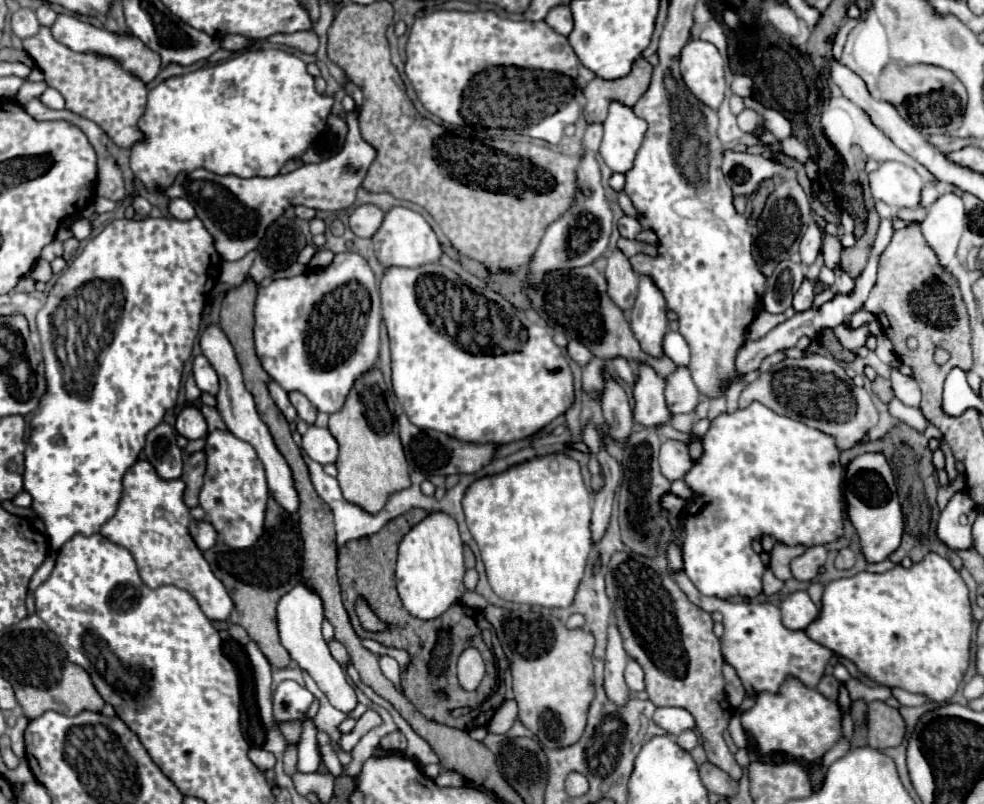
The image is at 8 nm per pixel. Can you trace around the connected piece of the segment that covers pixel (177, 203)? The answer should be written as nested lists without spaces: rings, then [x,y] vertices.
[[[175,198],[175,200],[171,200],[171,204],[169,204],[169,212],[171,212],[177,220],[191,220],[191,218],[195,218],[195,210],[193,210],[193,206],[191,206],[187,200],[183,200],[183,198]]]

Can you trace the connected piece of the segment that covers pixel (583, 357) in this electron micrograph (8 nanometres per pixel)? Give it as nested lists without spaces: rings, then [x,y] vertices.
[[[571,340],[571,342],[569,342],[569,346],[567,346],[567,354],[569,354],[579,366],[589,364],[591,358],[593,358],[593,354],[591,354],[581,342],[577,342],[577,340]]]

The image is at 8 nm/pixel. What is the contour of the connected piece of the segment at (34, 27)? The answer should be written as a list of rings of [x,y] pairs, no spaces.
[[[19,8],[17,12],[13,12],[11,30],[21,40],[29,38],[29,36],[35,36],[39,32],[39,28],[41,28],[41,24],[39,24],[39,20],[37,20],[37,16],[31,8]]]

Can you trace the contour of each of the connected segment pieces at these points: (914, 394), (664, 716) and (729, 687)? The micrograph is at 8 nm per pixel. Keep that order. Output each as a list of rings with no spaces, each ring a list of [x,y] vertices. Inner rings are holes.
[[[891,370],[891,384],[895,398],[899,398],[905,406],[919,406],[921,390],[911,376],[903,376],[899,370]]]
[[[657,708],[653,720],[657,726],[661,726],[667,734],[673,736],[679,736],[681,732],[695,728],[695,718],[685,708]]]
[[[729,664],[723,666],[723,676],[725,676],[725,692],[727,692],[727,698],[729,698],[731,706],[733,708],[739,708],[741,706],[741,700],[745,698],[743,684],[741,684],[739,676],[735,674],[735,670]]]

